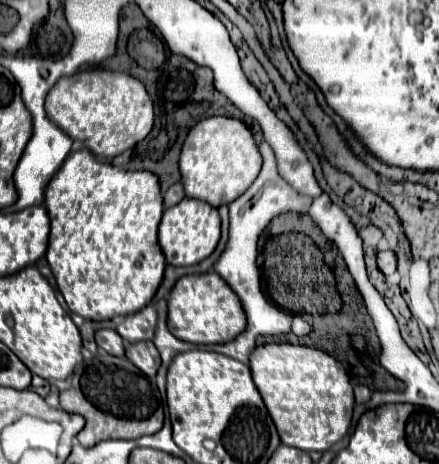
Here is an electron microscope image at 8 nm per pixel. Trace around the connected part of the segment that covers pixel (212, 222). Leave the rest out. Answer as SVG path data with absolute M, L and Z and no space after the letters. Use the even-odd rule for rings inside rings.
M183 198L179 204L167 208L159 224L159 244L163 248L167 264L171 266L199 264L201 260L213 254L219 236L221 236L221 218L217 208L195 198Z

